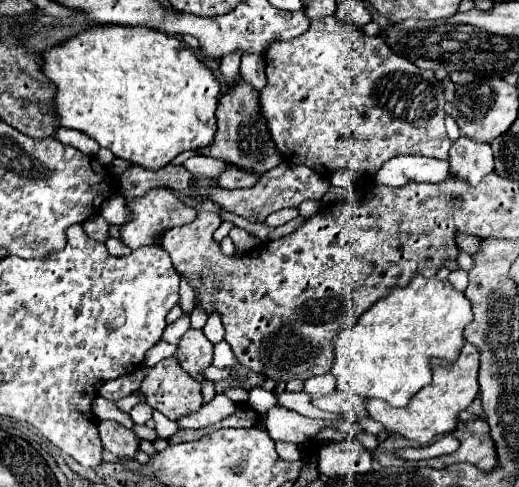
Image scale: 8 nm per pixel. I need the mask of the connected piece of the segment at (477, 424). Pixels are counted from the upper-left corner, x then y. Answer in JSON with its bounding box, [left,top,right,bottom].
[433,419,497,471]

